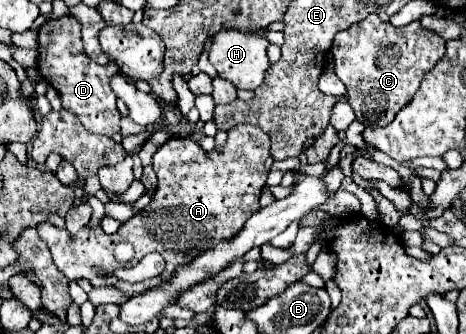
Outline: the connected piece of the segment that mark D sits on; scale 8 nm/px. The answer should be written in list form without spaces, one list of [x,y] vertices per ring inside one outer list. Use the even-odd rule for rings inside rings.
[[[72,16],[48,20],[40,28],[38,36],[40,76],[62,94],[62,108],[76,114],[90,134],[114,136],[116,132],[120,132],[120,112],[116,108],[116,94],[110,88],[110,80],[114,72],[118,72],[118,66],[114,62],[108,62],[108,66],[92,62],[82,48],[82,38],[78,32],[80,22],[74,20]]]

